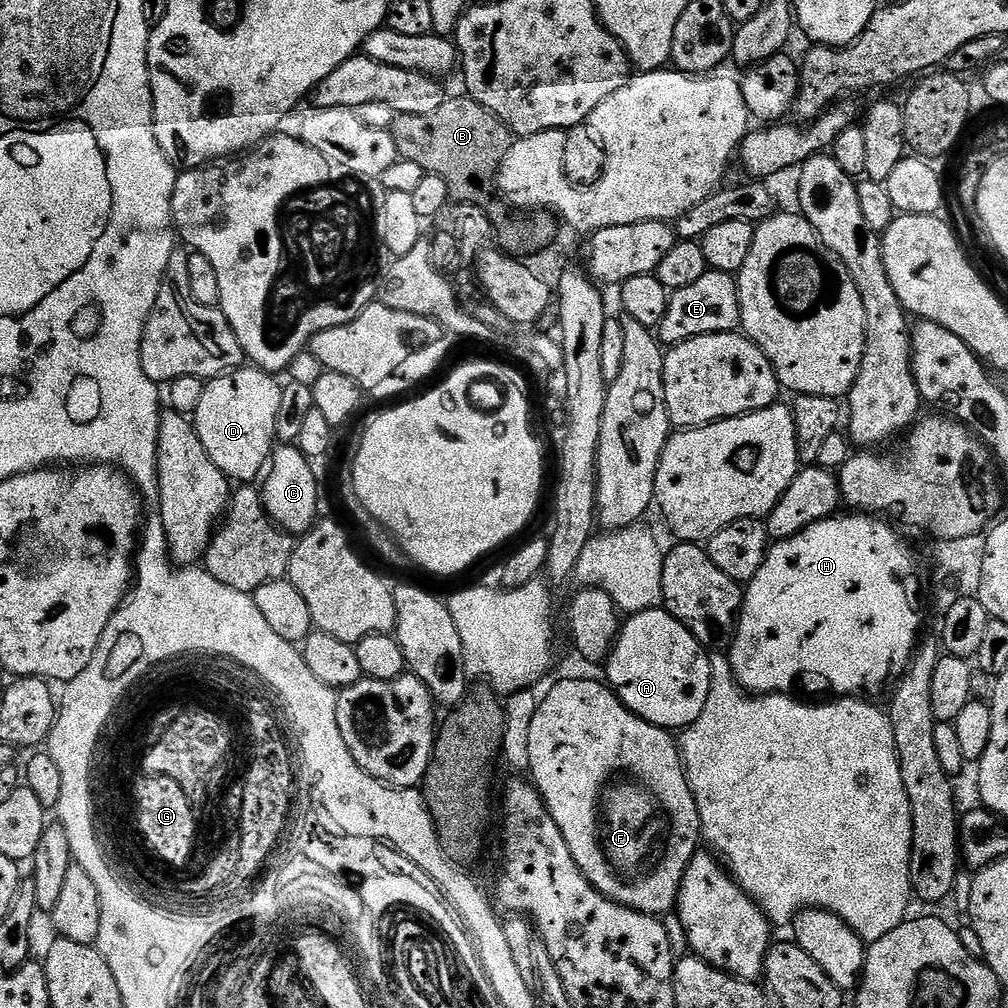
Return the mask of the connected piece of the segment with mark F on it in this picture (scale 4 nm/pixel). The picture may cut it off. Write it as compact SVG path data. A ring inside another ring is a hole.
M560 680L545 694L544 698L542 696L534 714L530 729L530 764L527 771L532 774L530 775L531 783L535 784L540 791L540 797L550 810L554 822L558 822L558 830L562 830L562 838L566 838L566 846L570 846L570 854L574 854L574 862L578 862L578 870L582 870L585 878L602 895L636 912L657 918L675 909L680 883L686 874L686 866L690 866L690 862L701 847L702 833L698 806L694 802L694 794L688 785L688 776L684 773L680 749L669 729L659 728L635 716L607 683L599 684L596 680Z

